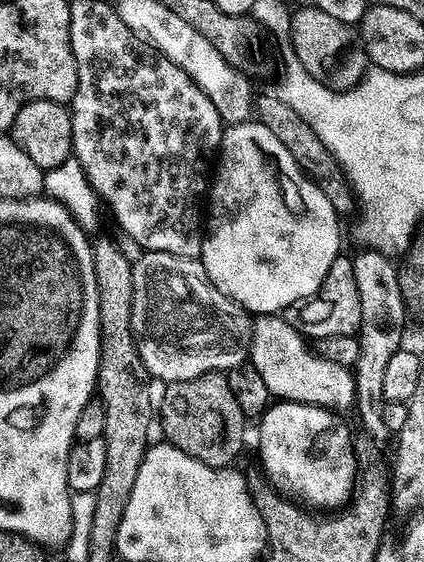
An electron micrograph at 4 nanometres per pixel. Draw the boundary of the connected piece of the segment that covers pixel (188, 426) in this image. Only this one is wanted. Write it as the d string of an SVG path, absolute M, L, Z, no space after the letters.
M210 371L189 381L166 384L162 389L163 400L157 403L157 419L163 422L162 438L205 465L231 467L243 447L245 416L229 387L227 375Z

